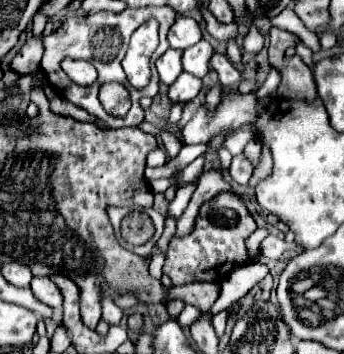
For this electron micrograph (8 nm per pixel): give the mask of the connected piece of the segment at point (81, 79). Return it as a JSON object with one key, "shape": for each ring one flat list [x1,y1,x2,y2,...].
{"shape":[[62,62,62,70,68,74,68,78,80,86,92,84,96,78,94,66,90,62]]}

